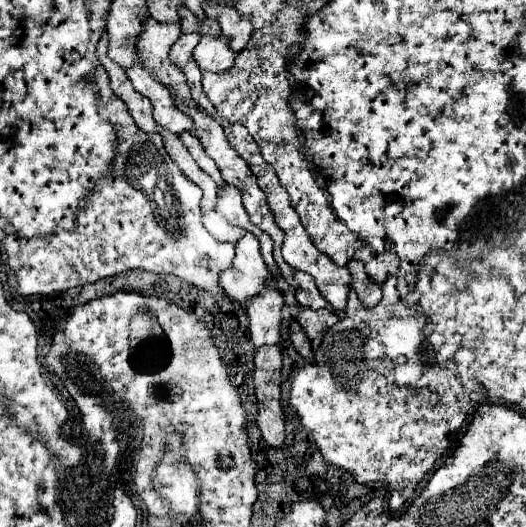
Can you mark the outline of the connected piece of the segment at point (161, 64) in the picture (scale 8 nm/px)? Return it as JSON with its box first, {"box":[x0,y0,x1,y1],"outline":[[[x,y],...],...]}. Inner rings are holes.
{"box":[139,16,193,106],"outline":[[[147,16],[141,26],[143,32],[139,36],[139,52],[141,58],[147,62],[147,70],[151,70],[151,74],[155,74],[165,86],[169,86],[177,98],[193,106],[189,88],[185,84],[185,74],[169,60],[169,50],[181,36],[181,24],[157,22]]]}

